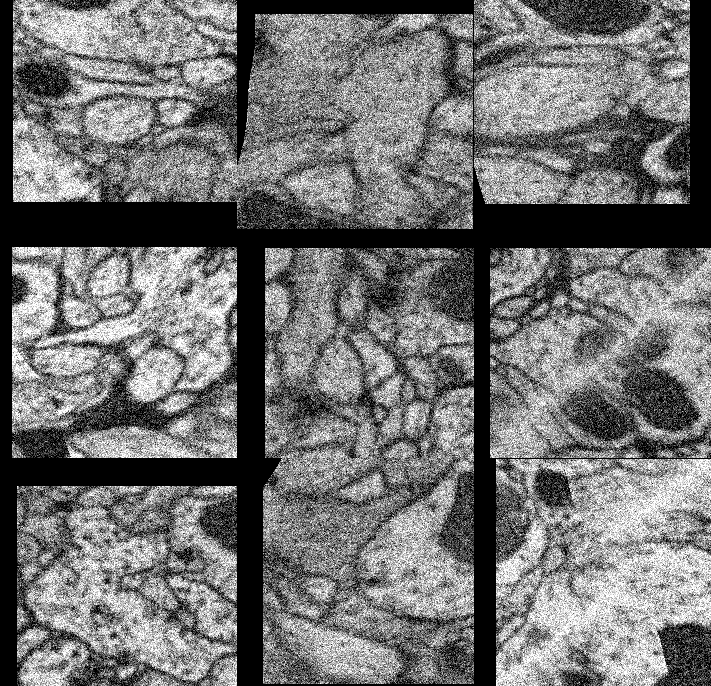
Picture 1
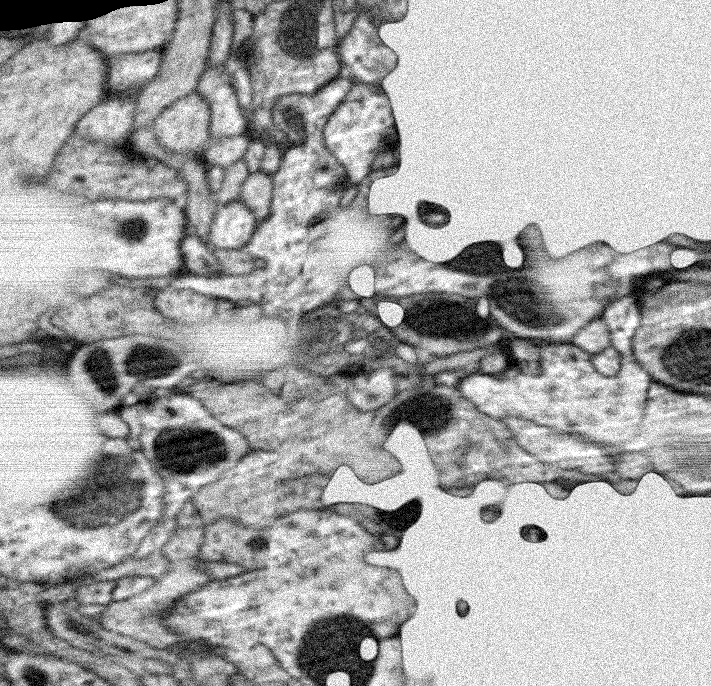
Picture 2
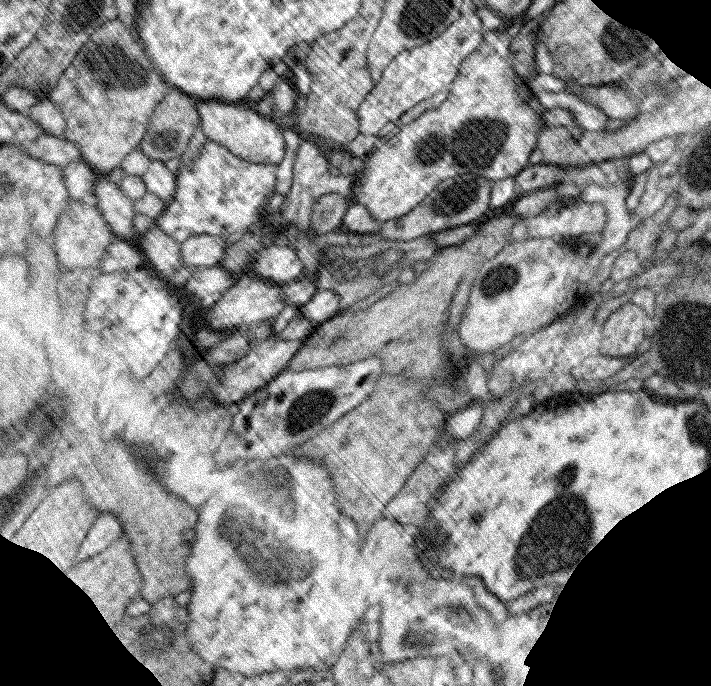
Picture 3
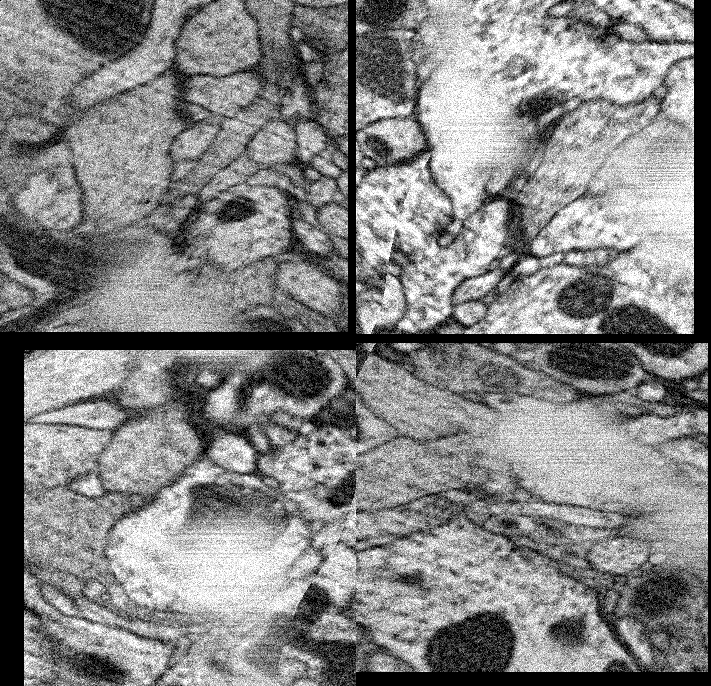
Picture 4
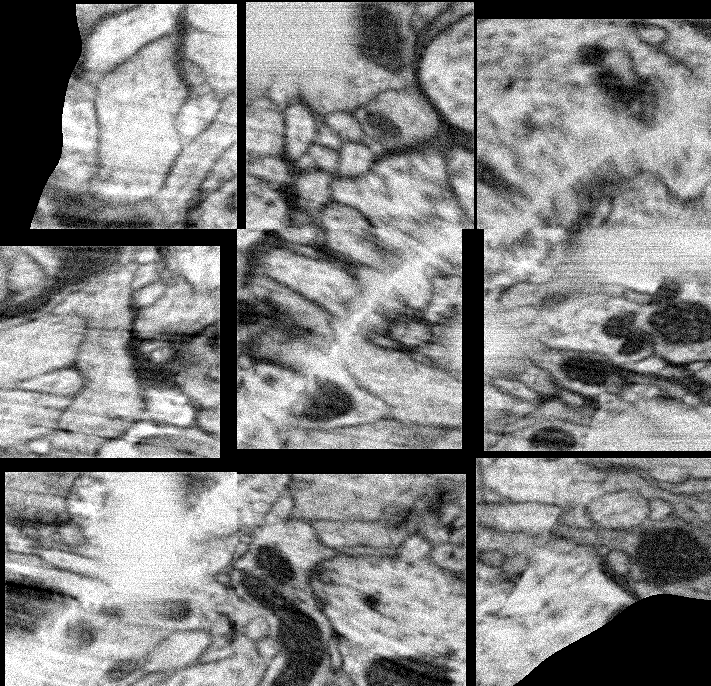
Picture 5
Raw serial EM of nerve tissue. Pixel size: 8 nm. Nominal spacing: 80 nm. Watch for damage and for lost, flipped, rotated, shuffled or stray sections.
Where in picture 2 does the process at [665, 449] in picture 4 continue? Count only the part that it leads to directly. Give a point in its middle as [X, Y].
[559, 450]

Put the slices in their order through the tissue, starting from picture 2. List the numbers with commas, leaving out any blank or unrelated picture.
2, 1, 4, 5, 3

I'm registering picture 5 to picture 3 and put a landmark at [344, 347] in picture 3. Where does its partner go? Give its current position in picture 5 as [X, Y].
[389, 378]

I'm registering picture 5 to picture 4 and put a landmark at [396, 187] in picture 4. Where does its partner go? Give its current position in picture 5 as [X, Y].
[423, 176]

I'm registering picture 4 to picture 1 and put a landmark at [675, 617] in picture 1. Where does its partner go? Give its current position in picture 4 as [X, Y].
[473, 606]

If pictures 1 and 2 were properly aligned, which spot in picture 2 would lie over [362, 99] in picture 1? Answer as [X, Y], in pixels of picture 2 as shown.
[0, 120]

